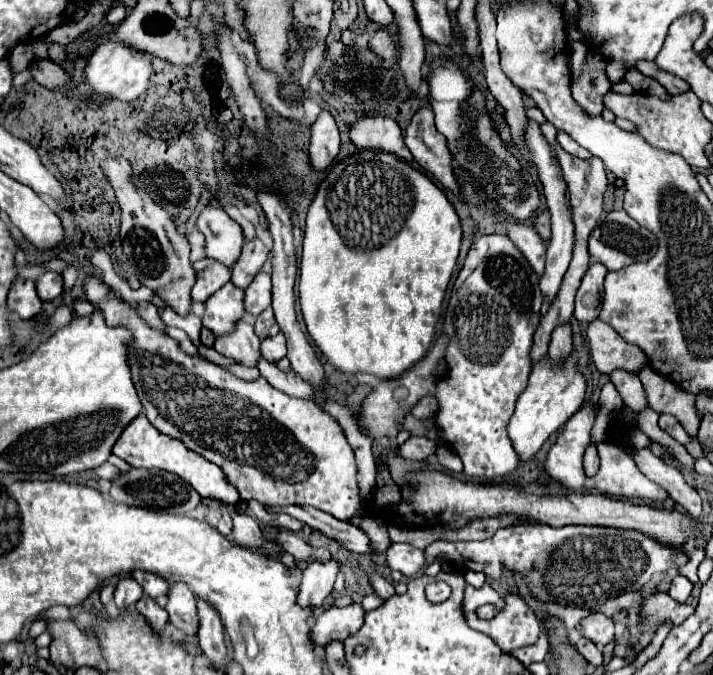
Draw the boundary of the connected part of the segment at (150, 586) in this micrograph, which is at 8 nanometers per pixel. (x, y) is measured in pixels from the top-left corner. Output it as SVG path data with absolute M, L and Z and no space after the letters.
M136 569L136 575L132 575L144 589L144 593L152 599L160 599L166 595L168 591L168 581L164 581L164 577L156 575L156 573L144 573L142 569Z

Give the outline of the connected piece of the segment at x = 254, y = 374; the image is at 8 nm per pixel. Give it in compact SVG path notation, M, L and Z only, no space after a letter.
M232 365L232 367L228 367L228 371L232 371L236 377L242 377L242 379L258 379L258 377L260 377L260 371L258 371L256 367Z

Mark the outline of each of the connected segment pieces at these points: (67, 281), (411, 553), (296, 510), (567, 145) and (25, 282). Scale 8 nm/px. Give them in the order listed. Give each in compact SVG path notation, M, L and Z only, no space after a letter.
M71 265L65 269L61 275L63 278L64 292L68 292L71 290L77 280L78 270L75 266Z
M392 543L386 551L386 563L392 571L412 577L424 567L424 551L408 543Z
M292 505L292 507L286 507L286 509L274 509L274 507L268 507L268 509L270 511L282 511L282 513L292 515L294 519L302 521L304 525L308 525L312 529L318 529L328 539L340 543L348 551L368 553L368 547L370 547L368 537L356 525L352 525L352 523L338 521L332 515L328 515L324 511L318 511L318 509L312 509L312 507Z
M558 131L558 143L560 143L560 147L564 149L564 151L568 151L570 155L574 155L574 157L580 157L580 159L588 159L590 157L590 153L584 149L584 147L580 147L568 133L564 133L564 131Z
M16 277L8 291L8 309L18 313L20 319L32 319L42 311L42 301L36 295L32 279Z

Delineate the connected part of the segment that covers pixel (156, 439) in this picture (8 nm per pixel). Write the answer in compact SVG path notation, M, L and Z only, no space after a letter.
M140 413L140 417L136 417L136 421L132 421L132 425L128 425L128 429L124 429L120 441L116 441L116 445L112 447L112 453L118 455L120 459L124 459L130 467L146 467L146 469L156 467L156 469L176 473L182 479L186 479L202 497L214 497L228 505L238 503L238 491L226 483L220 467L204 461L200 455L186 449L180 441L162 435L156 427L150 425L150 421L142 413Z

